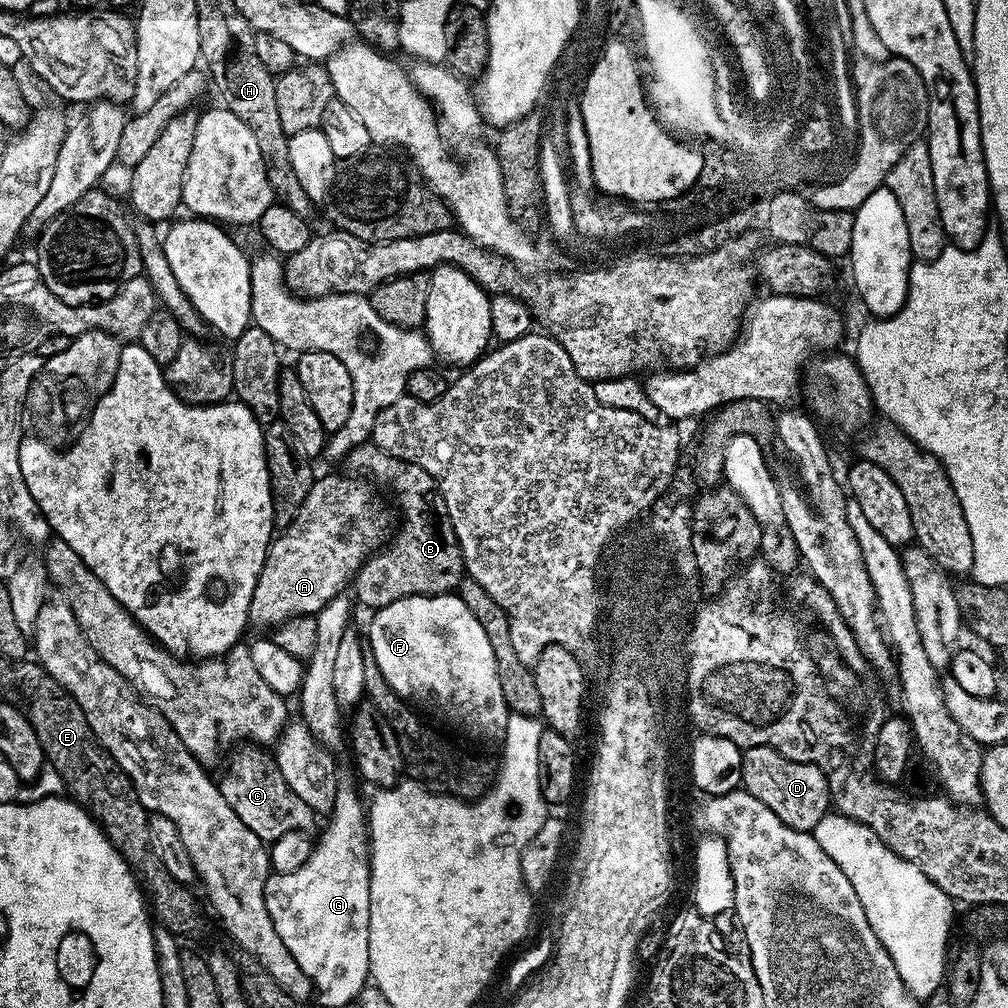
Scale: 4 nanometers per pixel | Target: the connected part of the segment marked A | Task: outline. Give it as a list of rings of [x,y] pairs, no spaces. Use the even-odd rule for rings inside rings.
[[[344,476],[319,477],[306,494],[302,510],[294,514],[294,522],[269,544],[250,598],[248,622],[253,629],[272,630],[296,616],[320,612],[330,598],[341,595],[355,581],[356,571],[389,539],[392,520],[383,502],[372,496],[373,485]]]

